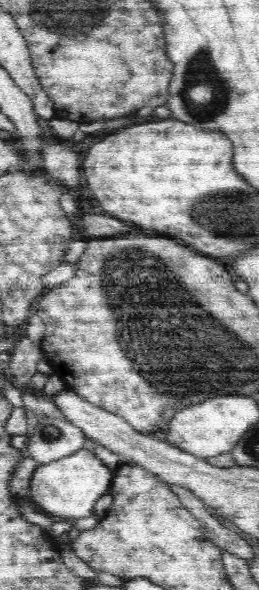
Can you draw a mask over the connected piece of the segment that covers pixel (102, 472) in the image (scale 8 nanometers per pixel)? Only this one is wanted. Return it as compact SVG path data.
M73 451L55 462L39 464L28 482L29 494L33 494L33 504L37 504L37 508L51 512L55 519L79 520L91 516L97 500L110 494L113 478L114 471L106 467L93 451Z

